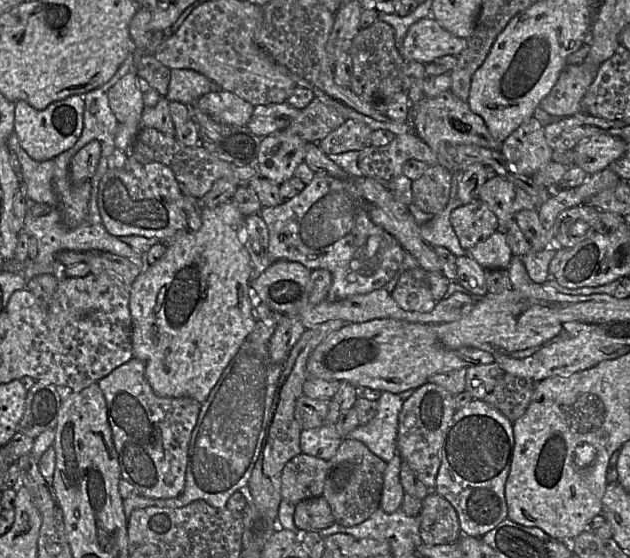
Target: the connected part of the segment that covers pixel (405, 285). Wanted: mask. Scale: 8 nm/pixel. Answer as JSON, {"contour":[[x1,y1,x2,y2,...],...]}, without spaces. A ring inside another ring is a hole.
{"contour":[[419,265,401,274,391,296,401,309,410,312,427,313,438,303,432,295,427,271]]}

